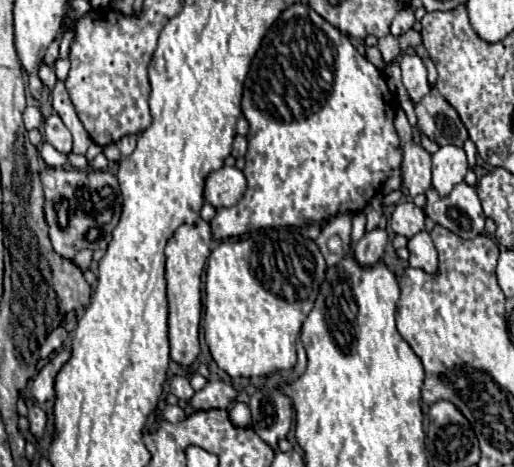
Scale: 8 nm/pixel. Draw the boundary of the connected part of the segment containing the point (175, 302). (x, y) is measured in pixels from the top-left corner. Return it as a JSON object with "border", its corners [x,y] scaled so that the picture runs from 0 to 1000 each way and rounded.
{"border":[[[385,469],[377,482],[350,482],[319,529],[323,546],[323,640],[327,640],[327,726],[331,726],[331,764],[350,777],[358,790],[374,782],[381,760],[389,756],[385,734],[385,696],[389,696],[389,589],[409,546],[409,486],[397,469]]]}

